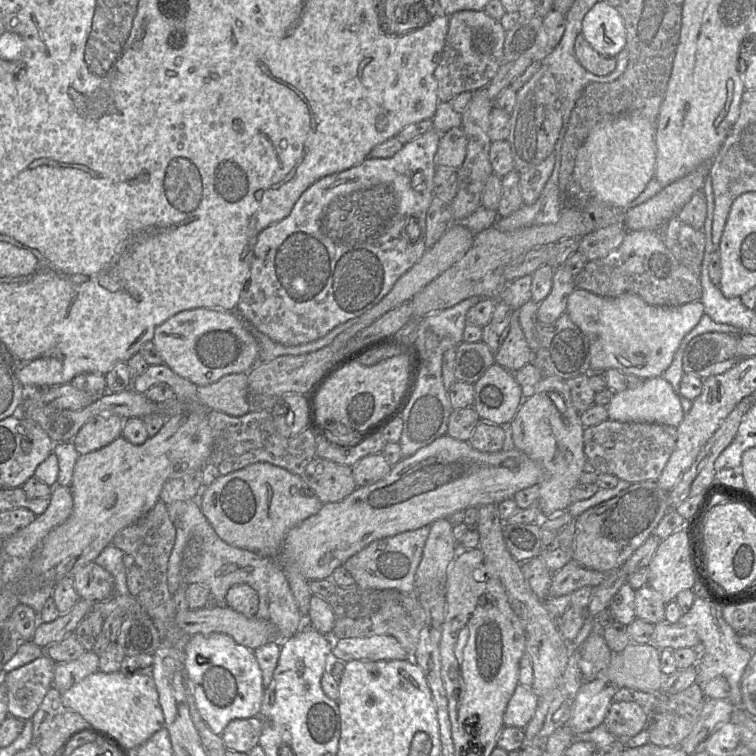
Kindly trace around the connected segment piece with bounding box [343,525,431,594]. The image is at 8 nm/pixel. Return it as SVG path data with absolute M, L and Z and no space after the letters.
M425 525L417 530L375 540L351 556L343 567L349 571L355 584L361 588L393 589L406 594L415 594L415 574L422 559L430 528L431 525Z

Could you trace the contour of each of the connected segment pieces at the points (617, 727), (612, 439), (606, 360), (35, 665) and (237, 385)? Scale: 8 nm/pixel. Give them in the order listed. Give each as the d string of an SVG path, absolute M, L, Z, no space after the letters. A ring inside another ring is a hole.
M615 702L609 707L603 725L620 740L634 737L647 727L649 713L635 702Z
M607 419L584 428L583 432L583 450L588 468L632 484L656 481L675 449L676 441L677 428L657 423L623 423Z
M575 288L568 297L566 313L589 340L592 373L617 369L645 380L662 376L683 338L705 312L700 300L678 306L655 306L636 294L609 298Z
M47 655L3 674L7 687L9 716L31 720L53 686L56 663Z
M232 373L207 386L199 386L197 400L209 410L239 417L250 412L248 374Z

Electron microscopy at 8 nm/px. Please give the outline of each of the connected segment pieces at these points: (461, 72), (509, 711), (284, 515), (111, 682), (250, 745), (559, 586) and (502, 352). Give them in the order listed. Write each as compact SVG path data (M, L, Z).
M463 10L452 14L442 56L434 71L440 102L451 102L462 92L474 93L489 84L502 65L505 35L500 22L484 10Z
M518 684L503 714L503 725L524 729L534 717L538 702L532 687Z
M257 462L219 476L210 486L202 489L198 502L202 513L221 540L231 546L271 557L276 561L288 531L318 513L323 505L300 476L267 462Z
M97 671L61 692L61 698L65 707L80 714L92 726L114 735L132 751L164 727L164 714L151 675L127 676L121 671Z
M259 717L235 719L228 723L221 738L227 750L247 754L259 744L262 721Z
M571 560L553 573L549 597L571 594L584 586L596 587L604 581L605 577L606 573L587 568Z
M518 317L511 320L509 332L495 352L495 363L512 373L516 373L532 362L533 352L520 326Z

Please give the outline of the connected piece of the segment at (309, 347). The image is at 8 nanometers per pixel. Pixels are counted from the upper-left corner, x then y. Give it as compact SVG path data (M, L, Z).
M352 318L342 324L337 325L322 338L295 346L284 345L273 341L268 336L258 331L249 322L245 322L245 328L258 343L259 352L257 363L265 363L273 360L278 356L302 355L319 350L330 344L337 335L350 328L356 323L356 321L357 319Z

